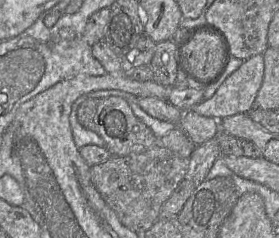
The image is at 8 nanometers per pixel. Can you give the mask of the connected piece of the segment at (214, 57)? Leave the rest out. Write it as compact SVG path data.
M201 31L181 48L179 63L184 71L209 81L218 72L222 59L223 48L219 37Z

